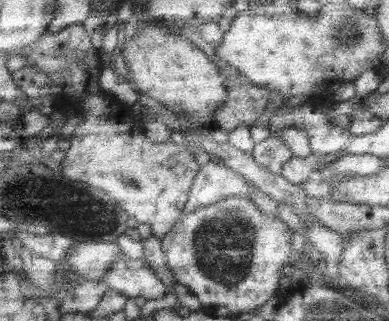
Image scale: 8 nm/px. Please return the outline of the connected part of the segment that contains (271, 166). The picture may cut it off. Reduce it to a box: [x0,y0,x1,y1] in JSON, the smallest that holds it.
[253,134,292,175]

